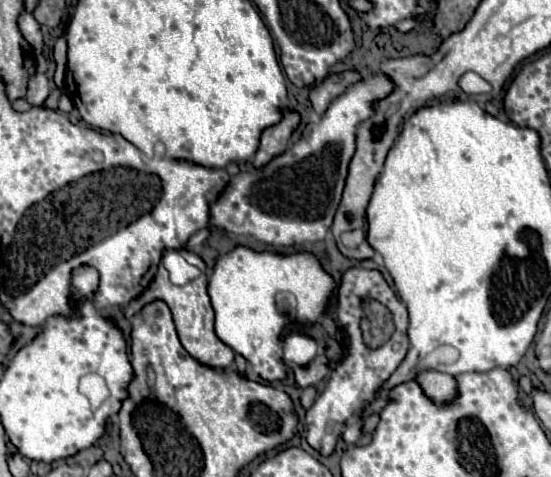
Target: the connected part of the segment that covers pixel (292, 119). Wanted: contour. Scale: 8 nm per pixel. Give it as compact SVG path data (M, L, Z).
M286 109L282 113L282 121L278 125L272 125L270 129L266 129L262 133L262 141L260 141L260 149L254 157L254 167L262 167L266 165L272 157L276 157L278 153L284 153L286 143L292 135L292 131L298 127L300 123L300 115L296 111Z

